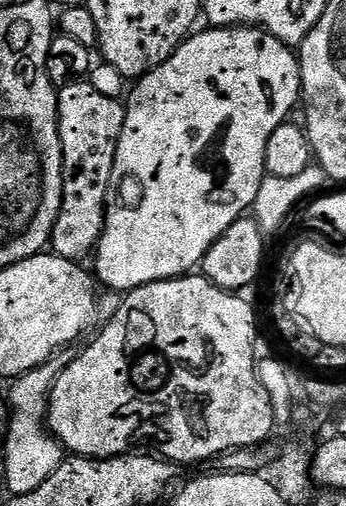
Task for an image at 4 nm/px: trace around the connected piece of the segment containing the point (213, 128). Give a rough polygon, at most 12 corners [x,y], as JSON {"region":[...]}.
{"region":[[191,34],[133,84],[92,259],[191,274],[253,208],[298,57]]}

